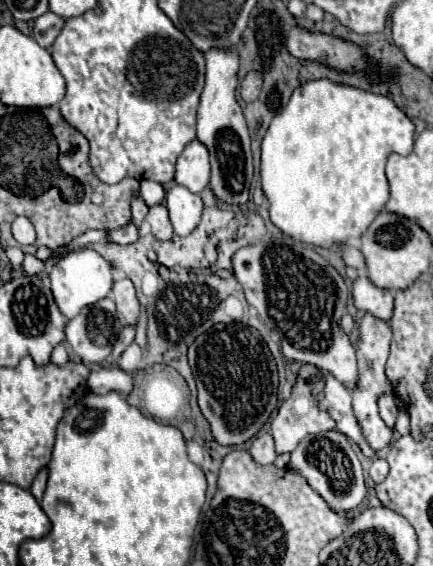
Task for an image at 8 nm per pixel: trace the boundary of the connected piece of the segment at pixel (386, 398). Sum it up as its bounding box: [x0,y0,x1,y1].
[378,393,399,427]

